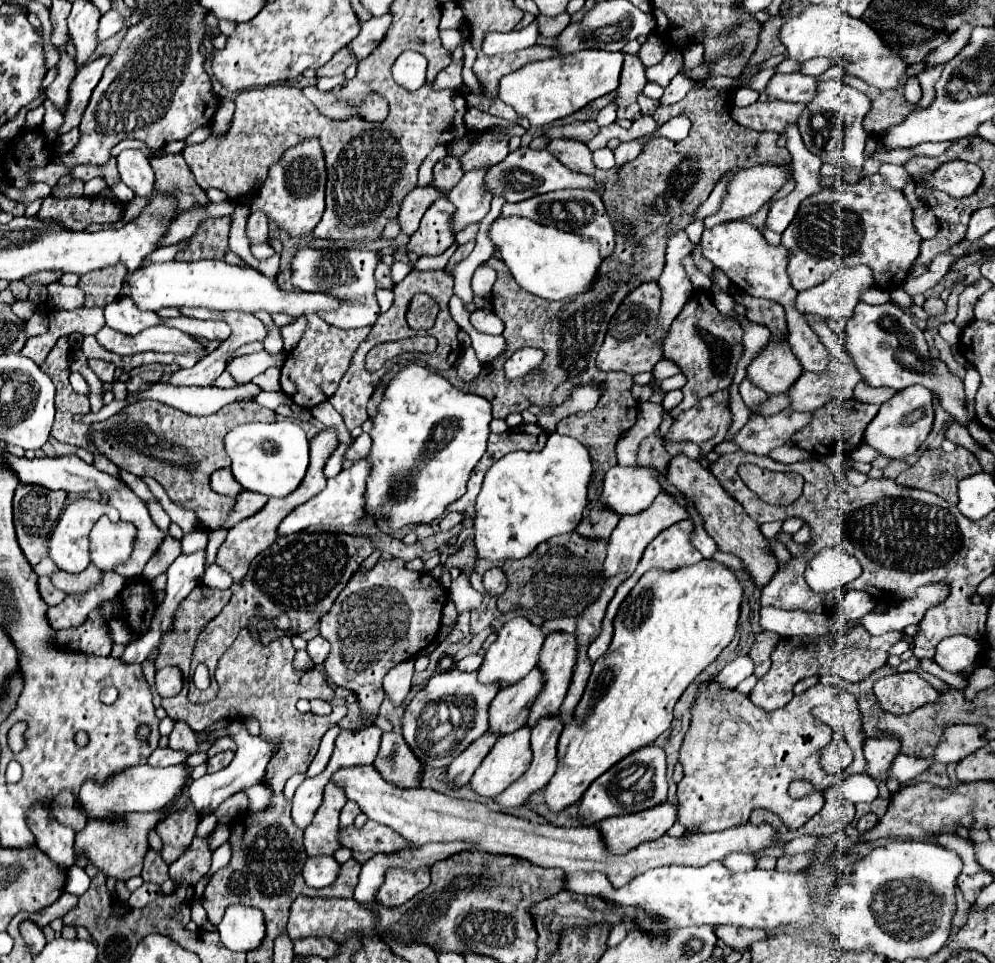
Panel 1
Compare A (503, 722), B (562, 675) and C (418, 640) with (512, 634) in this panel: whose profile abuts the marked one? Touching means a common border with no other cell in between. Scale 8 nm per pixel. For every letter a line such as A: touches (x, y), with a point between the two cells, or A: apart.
A: touches (518, 681)
B: touches (539, 652)
C: apart

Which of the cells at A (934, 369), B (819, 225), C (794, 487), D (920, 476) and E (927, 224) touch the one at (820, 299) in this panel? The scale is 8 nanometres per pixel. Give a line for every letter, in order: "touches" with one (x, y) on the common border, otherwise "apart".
A: touches (853, 311)
B: touches (843, 269)
C: apart
D: apart
E: apart

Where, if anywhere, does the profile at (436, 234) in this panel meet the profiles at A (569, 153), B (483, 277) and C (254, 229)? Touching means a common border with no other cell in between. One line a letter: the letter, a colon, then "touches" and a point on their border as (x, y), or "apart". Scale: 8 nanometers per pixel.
A: apart
B: apart
C: apart

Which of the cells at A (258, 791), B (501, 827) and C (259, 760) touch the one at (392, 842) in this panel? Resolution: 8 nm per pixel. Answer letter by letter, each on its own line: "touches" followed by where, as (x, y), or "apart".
A: apart
B: touches (393, 829)
C: apart

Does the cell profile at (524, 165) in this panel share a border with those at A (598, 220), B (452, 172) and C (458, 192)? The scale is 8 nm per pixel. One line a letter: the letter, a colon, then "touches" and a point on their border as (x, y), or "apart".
A: touches (550, 191)
B: apart
C: touches (485, 183)

